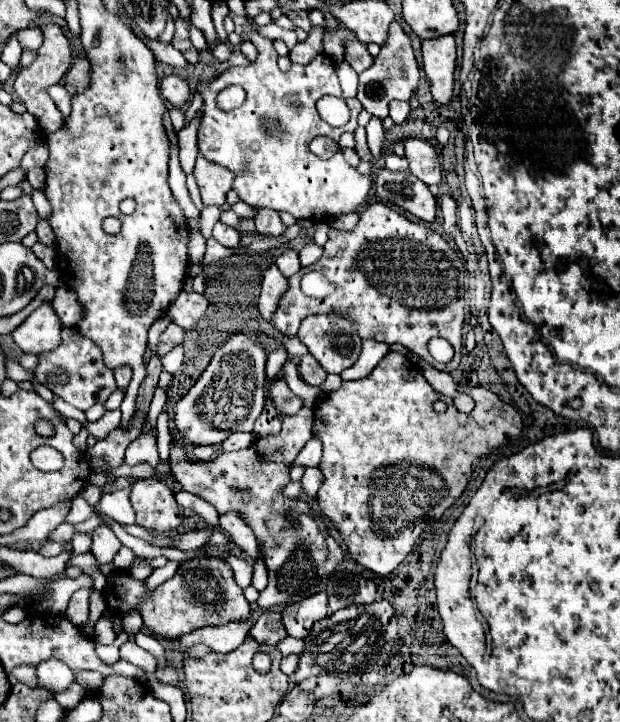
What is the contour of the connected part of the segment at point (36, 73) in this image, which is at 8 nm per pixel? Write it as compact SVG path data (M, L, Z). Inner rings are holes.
M55 23L40 25L38 28L41 29L44 35L42 46L37 51L36 60L28 68L23 68L18 72L14 82L14 89L18 98L28 108L28 112L32 116L36 116L36 120L38 120L40 128L44 130L44 134L52 134L52 132L62 128L64 116L60 114L60 110L52 102L46 88L52 86L52 84L58 84L62 80L62 76L68 72L68 66L72 64L72 48L70 48L70 42L64 36L62 28L56 26Z

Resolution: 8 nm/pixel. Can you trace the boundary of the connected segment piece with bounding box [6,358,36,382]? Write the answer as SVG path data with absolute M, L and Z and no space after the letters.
M6 360L6 370L8 370L8 378L12 378L12 380L16 380L16 382L24 382L24 380L28 380L28 382L36 382L36 376L34 376L34 372L28 372L28 370L24 370L18 362L14 362L14 360Z

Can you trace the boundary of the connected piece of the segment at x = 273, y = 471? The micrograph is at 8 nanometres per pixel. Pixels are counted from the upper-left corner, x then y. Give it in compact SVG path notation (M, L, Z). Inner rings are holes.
M302 408L296 416L286 416L282 420L282 430L278 434L258 438L252 446L238 452L222 452L216 458L212 458L212 462L192 464L188 462L188 456L180 444L174 444L170 448L172 474L180 482L182 490L210 502L218 510L218 514L238 512L254 530L262 546L262 560L270 576L266 590L260 592L258 598L258 606L262 610L282 608L286 604L312 596L318 590L326 588L326 580L330 576L324 564L312 568L310 558L306 560L306 554L302 554L328 552L326 538L320 530L320 518L314 516L308 500L284 496L284 488L290 482L292 462L304 448L304 444L312 438L312 428L314 412ZM256 444L260 444L260 450Z

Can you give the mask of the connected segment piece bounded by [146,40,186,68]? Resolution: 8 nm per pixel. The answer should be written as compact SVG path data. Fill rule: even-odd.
M146 40L146 44L150 46L150 50L154 52L156 60L164 62L164 64L172 64L172 66L186 66L186 58L170 44L162 44L162 42L156 42L156 40Z

